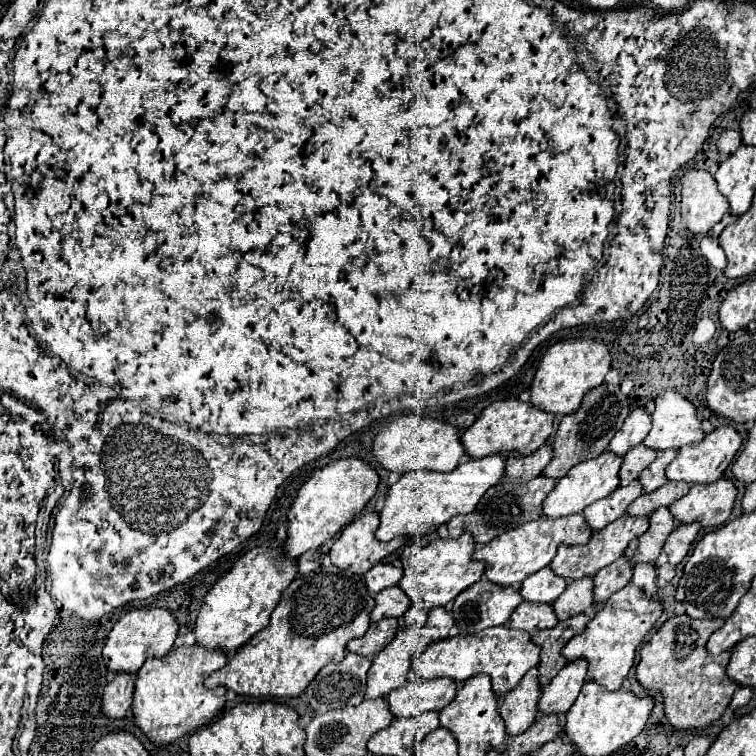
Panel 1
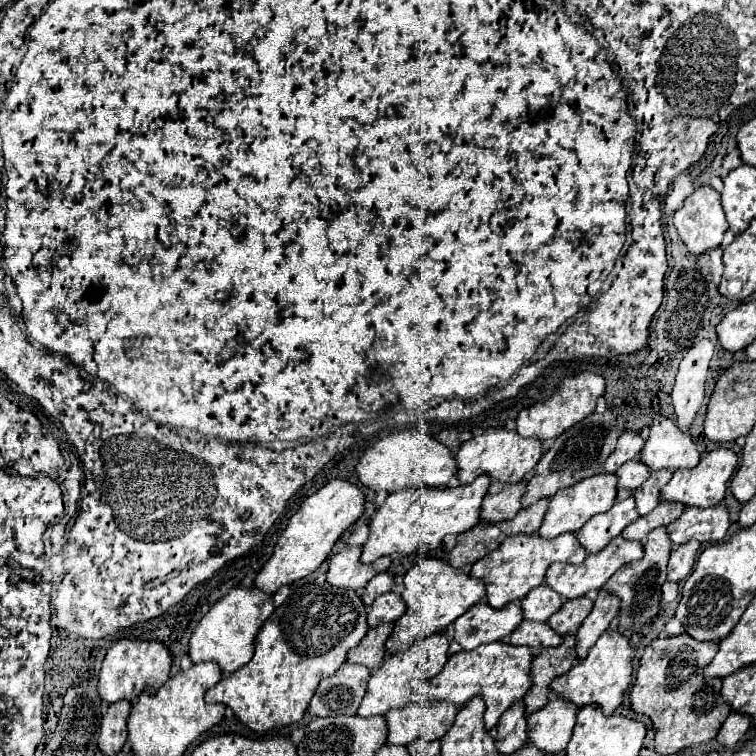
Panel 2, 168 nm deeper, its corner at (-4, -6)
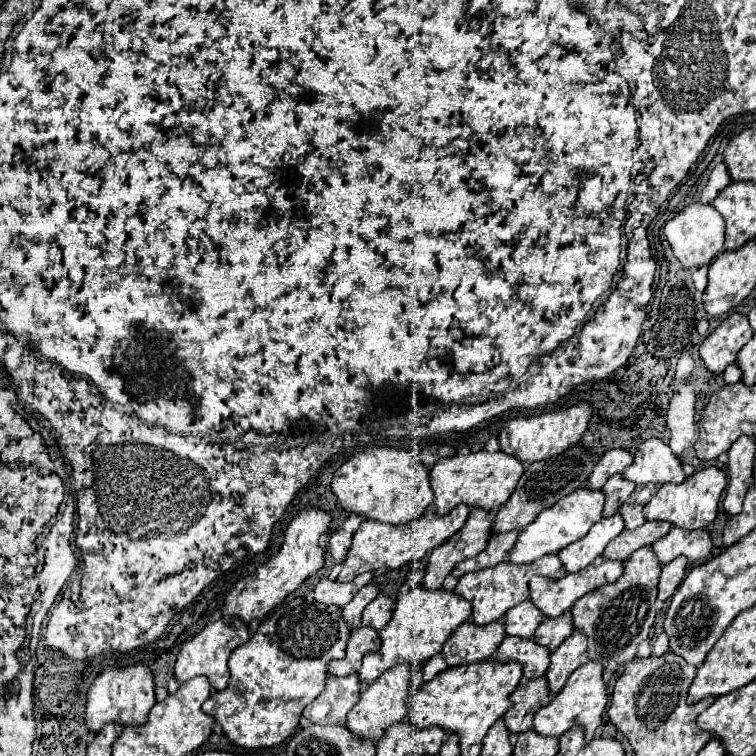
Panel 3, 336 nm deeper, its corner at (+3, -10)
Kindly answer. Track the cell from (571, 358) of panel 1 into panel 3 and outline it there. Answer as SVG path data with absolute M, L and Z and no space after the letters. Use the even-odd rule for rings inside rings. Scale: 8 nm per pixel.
M578 403L570 409L546 413L542 417L536 415L536 417L510 419L498 435L500 451L520 459L522 463L536 463L536 461L552 459L552 457L556 457L556 455L560 455L580 443L584 431L588 429L590 417L592 417L592 407L588 403Z

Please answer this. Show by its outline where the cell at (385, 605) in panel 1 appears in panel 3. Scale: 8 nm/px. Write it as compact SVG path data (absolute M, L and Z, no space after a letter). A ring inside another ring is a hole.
M378 595L372 603L366 605L362 613L362 625L380 631L382 627L388 625L388 621L392 619L392 613L394 613L394 601L386 595Z

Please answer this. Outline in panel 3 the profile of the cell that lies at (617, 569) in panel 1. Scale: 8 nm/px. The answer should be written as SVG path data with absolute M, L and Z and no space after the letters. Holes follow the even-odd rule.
M574 631L556 651L550 653L546 681L552 695L562 691L566 679L584 663L584 655L586 655L586 637L580 631Z

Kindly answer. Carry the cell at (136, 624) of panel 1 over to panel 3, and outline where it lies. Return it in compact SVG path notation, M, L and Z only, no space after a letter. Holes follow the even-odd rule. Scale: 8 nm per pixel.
M136 665L136 667L124 667L124 669L106 669L94 679L88 691L84 721L92 733L100 733L100 729L106 723L118 723L122 727L132 727L132 725L138 727L146 723L154 703L156 703L154 681L148 667Z

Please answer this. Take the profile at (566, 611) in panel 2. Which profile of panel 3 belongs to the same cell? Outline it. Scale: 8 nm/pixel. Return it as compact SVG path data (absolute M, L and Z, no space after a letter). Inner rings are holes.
M566 611L564 615L560 615L556 619L544 619L534 633L534 641L538 645L544 645L546 649L554 651L564 639L568 639L572 635L572 631L574 631L572 617L570 617L570 611Z

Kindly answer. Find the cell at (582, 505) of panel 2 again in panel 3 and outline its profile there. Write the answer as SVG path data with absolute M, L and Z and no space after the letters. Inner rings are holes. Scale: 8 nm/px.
M576 489L568 497L560 499L554 507L548 511L544 509L524 531L518 533L516 545L510 549L508 561L514 565L532 563L544 555L558 553L560 549L568 547L570 543L578 541L588 533L588 529L602 519L602 505L604 505L604 493L602 491L590 491L590 489Z

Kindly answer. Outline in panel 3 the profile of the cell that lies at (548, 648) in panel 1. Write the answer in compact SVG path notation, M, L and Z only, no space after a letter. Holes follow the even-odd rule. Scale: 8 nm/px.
M544 677L532 679L526 685L520 685L512 695L512 707L506 711L504 725L510 733L524 733L532 729L532 717L540 707L550 703L550 691Z

